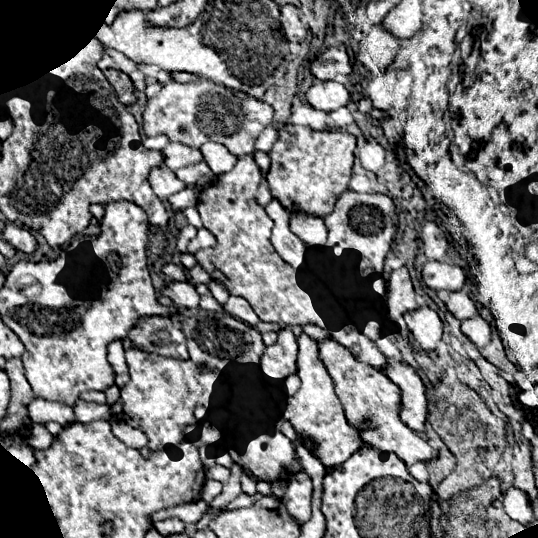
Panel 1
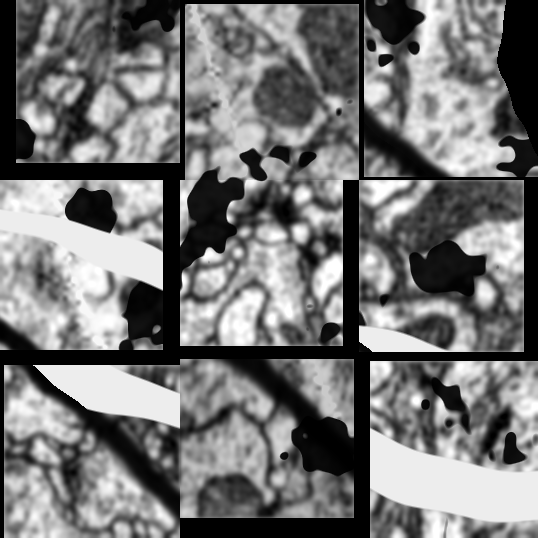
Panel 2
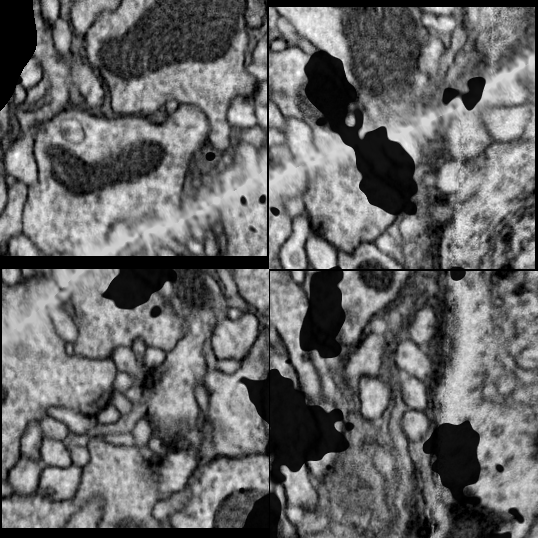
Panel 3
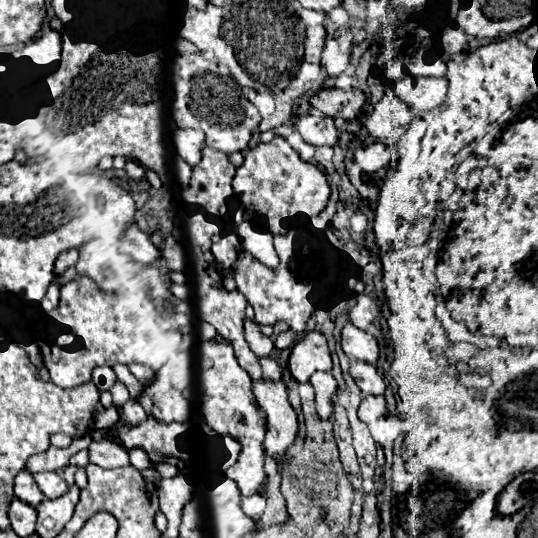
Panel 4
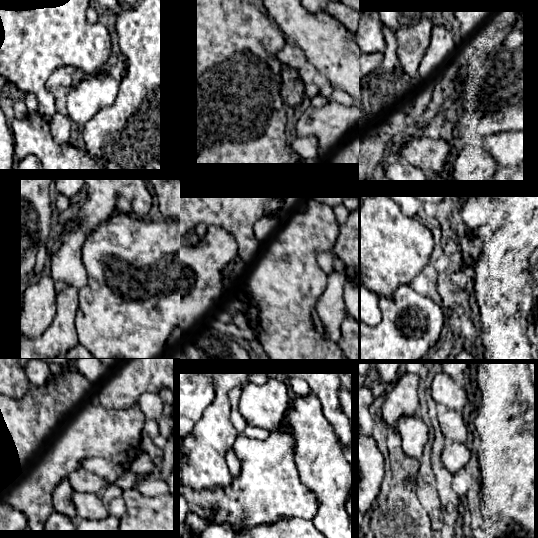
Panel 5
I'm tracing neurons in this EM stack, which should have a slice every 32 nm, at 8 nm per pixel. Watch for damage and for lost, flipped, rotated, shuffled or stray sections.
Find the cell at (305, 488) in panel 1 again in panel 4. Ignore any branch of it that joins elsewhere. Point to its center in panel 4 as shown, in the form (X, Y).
(175, 493)

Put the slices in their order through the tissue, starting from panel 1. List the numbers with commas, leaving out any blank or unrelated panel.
1, 3, 5, 2, 4

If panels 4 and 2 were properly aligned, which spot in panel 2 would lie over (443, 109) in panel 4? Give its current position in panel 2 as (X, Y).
(155, 102)

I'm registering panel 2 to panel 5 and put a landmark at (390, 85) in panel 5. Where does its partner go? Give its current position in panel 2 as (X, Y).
(354, 9)

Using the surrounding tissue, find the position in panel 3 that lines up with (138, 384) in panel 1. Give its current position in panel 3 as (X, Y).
(98, 285)

